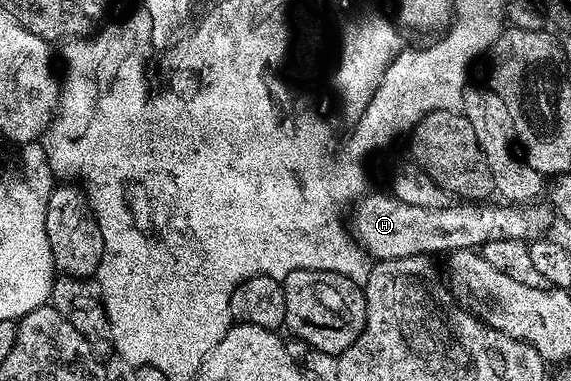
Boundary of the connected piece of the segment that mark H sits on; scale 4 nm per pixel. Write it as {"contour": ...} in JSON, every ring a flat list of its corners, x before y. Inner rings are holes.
{"contour":[[367,194,358,201,355,210,355,232,353,231,354,237,358,240,364,253,368,257,374,258,376,261,381,260,405,260,408,258,416,258,415,256,423,256,426,252,444,252,444,254,450,254,453,252,465,252,468,250,479,250,482,249,483,245,489,242,497,242,501,238,509,238,510,240,526,240,528,242,538,240,550,229,553,223,553,212,550,207,545,208,531,208,535,206,514,206,511,204,503,204,499,206,489,206,490,204,480,204,477,202,457,202,452,206,446,208,426,208,425,206,409,206,409,202,401,202,396,196,390,194,384,194,384,196,371,196]]}

